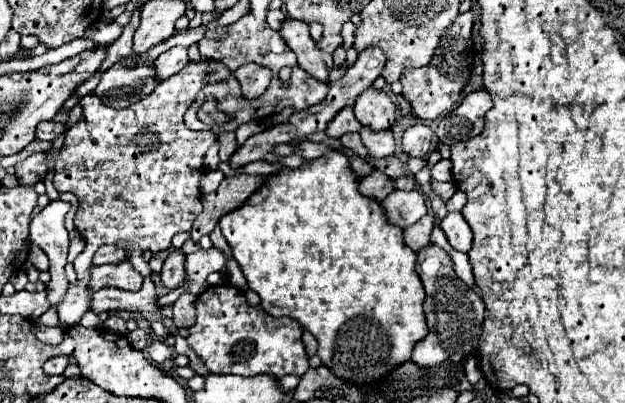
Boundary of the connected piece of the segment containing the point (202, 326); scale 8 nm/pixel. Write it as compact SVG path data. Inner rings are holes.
M229 285L207 287L197 297L195 309L197 309L197 319L195 319L195 325L189 327L187 345L205 361L211 373L217 373L217 375L233 373L241 377L251 377L257 373L271 373L275 377L283 377L287 373L303 375L309 369L309 357L301 343L301 323L291 317L275 319L273 315L265 315L263 307L249 305L243 291L239 291L237 287L229 287Z

